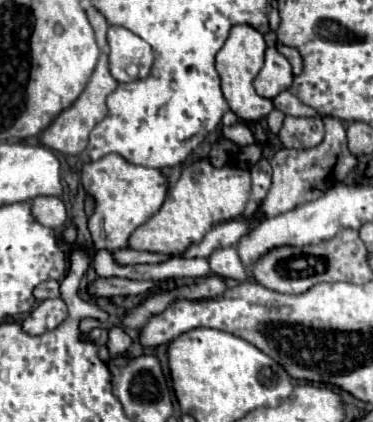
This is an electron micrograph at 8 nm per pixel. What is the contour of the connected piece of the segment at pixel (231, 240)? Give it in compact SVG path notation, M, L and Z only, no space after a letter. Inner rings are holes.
M231 220L231 222L223 222L217 224L199 244L193 244L191 248L187 248L187 252L179 254L183 258L209 258L211 252L215 252L215 248L227 248L227 246L235 246L247 232L251 220L243 222L243 220Z

